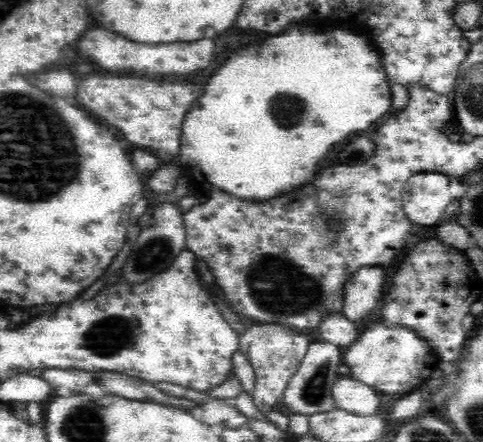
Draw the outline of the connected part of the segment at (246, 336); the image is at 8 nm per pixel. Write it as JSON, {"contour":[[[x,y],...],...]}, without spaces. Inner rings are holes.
{"contour":[[[276,323],[252,324],[237,336],[237,350],[246,356],[256,376],[251,395],[254,405],[262,413],[271,410],[278,398],[281,398],[288,381],[305,355],[309,342],[310,336],[298,334],[290,330],[289,326]]]}

